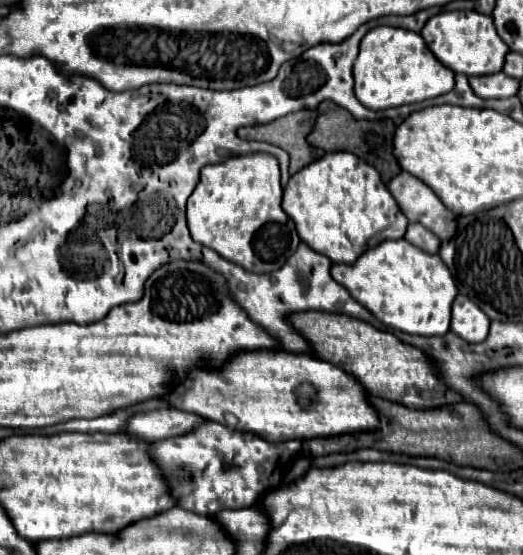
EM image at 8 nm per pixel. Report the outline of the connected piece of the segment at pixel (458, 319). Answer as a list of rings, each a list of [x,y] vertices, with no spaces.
[[[459,294],[451,306],[449,330],[467,342],[483,342],[489,332],[489,318],[473,300]]]

